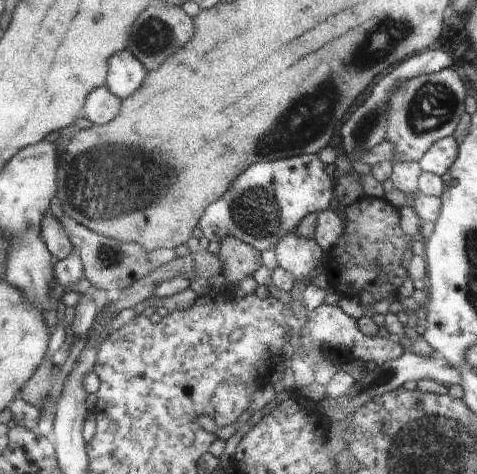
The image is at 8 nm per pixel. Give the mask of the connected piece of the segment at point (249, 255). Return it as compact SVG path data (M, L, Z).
M226 237L221 240L219 256L223 262L222 272L235 286L246 277L252 277L262 266L261 253L239 238Z

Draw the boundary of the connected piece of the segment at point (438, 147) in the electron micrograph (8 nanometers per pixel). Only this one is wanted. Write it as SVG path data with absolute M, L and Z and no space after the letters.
M452 135L437 140L418 161L421 172L434 173L441 177L452 168L459 152L460 146Z

